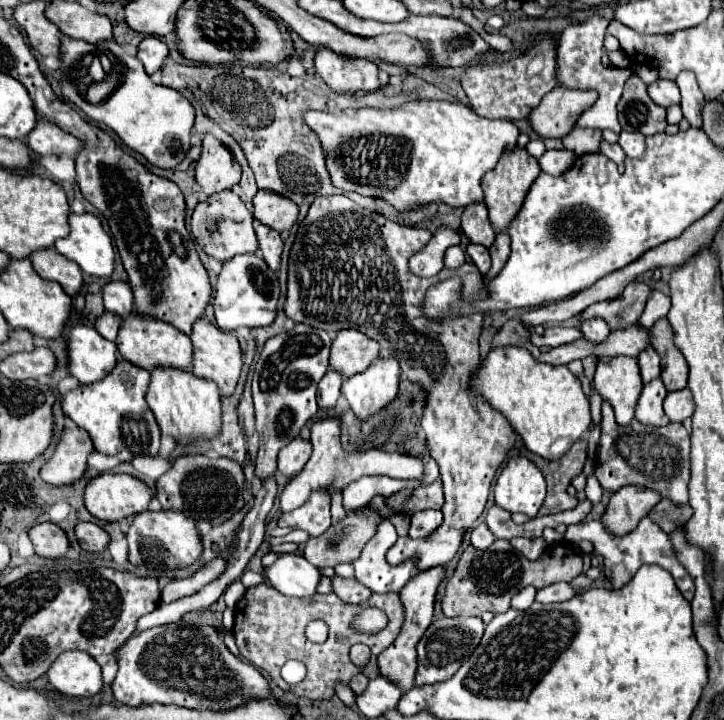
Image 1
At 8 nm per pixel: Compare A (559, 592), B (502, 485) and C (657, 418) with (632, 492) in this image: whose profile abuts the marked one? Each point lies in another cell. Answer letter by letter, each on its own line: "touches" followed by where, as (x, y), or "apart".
A: apart
B: apart
C: apart

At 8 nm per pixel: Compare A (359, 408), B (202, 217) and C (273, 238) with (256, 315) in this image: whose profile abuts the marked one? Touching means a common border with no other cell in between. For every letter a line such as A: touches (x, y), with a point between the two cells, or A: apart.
A: apart
B: touches (238, 254)
C: touches (268, 266)

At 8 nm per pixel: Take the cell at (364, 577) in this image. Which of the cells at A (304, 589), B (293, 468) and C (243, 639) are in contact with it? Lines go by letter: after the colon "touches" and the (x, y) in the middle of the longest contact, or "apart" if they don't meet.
A: apart
B: apart
C: touches (385, 592)

